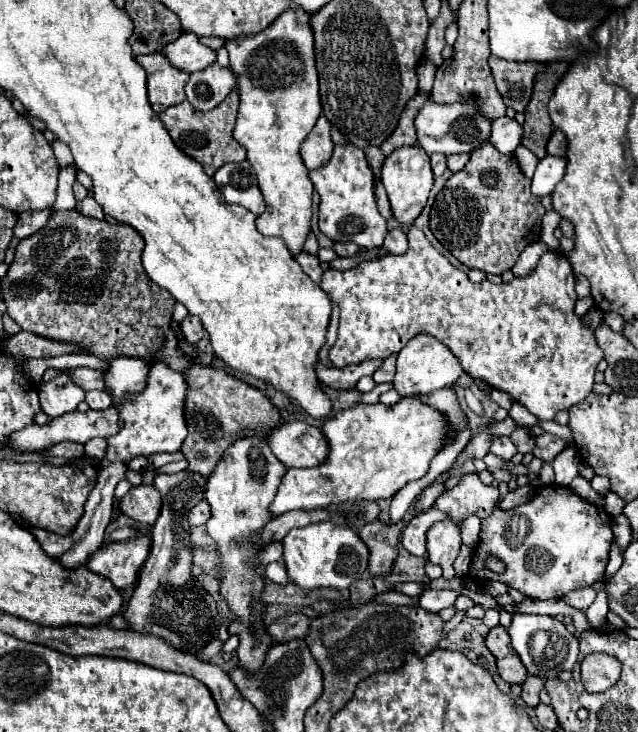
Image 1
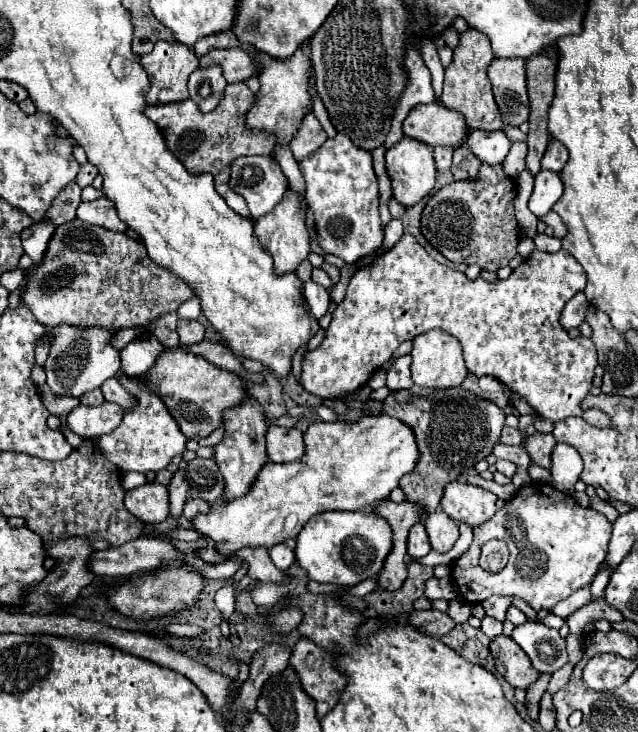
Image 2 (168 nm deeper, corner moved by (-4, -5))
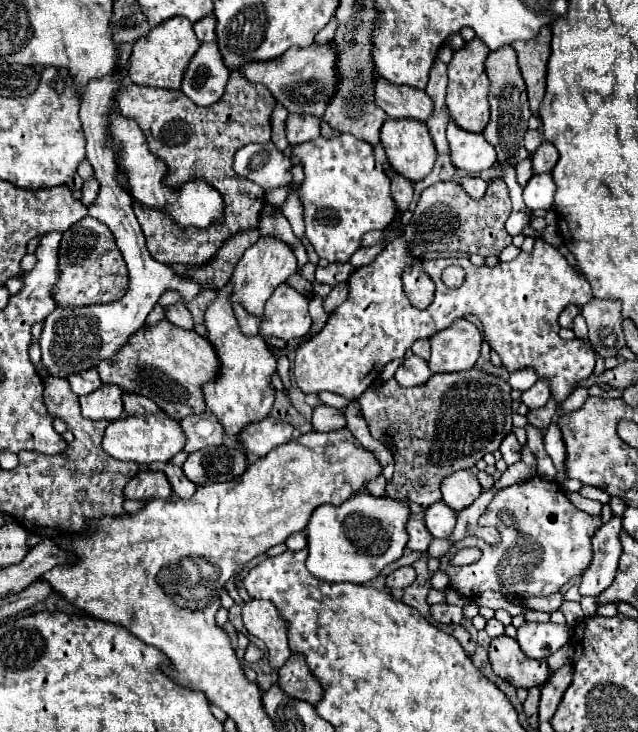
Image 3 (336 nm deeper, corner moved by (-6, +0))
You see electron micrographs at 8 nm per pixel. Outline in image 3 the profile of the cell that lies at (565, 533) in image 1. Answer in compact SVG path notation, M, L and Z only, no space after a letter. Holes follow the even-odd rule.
M540 476L498 490L478 524L494 526L500 532L500 542L482 544L480 538L464 538L440 558L440 570L450 578L448 586L466 598L476 598L484 590L522 598L558 592L570 578L586 570L592 556L590 540L602 526L600 516L578 510L558 488L558 482L546 482ZM462 548L478 548L482 552L480 560L466 566L448 564L450 556Z

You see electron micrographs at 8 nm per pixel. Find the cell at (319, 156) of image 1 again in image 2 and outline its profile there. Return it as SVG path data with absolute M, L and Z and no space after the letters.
M308 113L300 131L292 139L290 149L296 157L296 161L300 161L300 159L306 159L306 155L312 155L314 151L318 151L326 139L328 139L328 135L324 133L320 121L312 113Z

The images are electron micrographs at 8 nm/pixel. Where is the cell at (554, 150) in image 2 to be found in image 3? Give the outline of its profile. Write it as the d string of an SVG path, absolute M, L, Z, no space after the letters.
M542 142L542 146L532 154L532 170L534 174L552 172L558 162L558 152L550 142Z

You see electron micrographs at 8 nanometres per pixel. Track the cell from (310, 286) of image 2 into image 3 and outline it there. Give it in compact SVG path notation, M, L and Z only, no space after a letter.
M320 296L310 298L310 316L312 316L312 328L306 334L306 338L316 336L326 326L326 322L328 322L328 312L322 308L322 298Z

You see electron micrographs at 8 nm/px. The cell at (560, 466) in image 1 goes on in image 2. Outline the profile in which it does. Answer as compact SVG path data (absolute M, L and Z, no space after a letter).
M558 443L552 451L552 485L564 493L574 493L574 485L582 473L582 459L580 453L566 443Z

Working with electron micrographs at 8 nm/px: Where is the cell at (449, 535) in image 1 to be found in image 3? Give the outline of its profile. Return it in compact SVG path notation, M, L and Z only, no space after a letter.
M440 500L440 502L434 502L432 506L426 508L424 522L426 522L432 536L448 538L456 526L456 512Z

